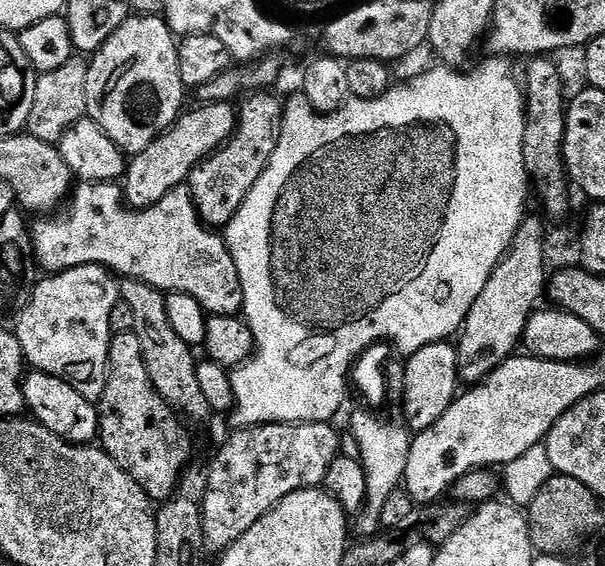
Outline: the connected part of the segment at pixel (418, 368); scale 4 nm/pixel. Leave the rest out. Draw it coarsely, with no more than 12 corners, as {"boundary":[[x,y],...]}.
{"boundary":[[458,349],[409,356],[400,412],[411,433],[431,428],[459,395]]}

